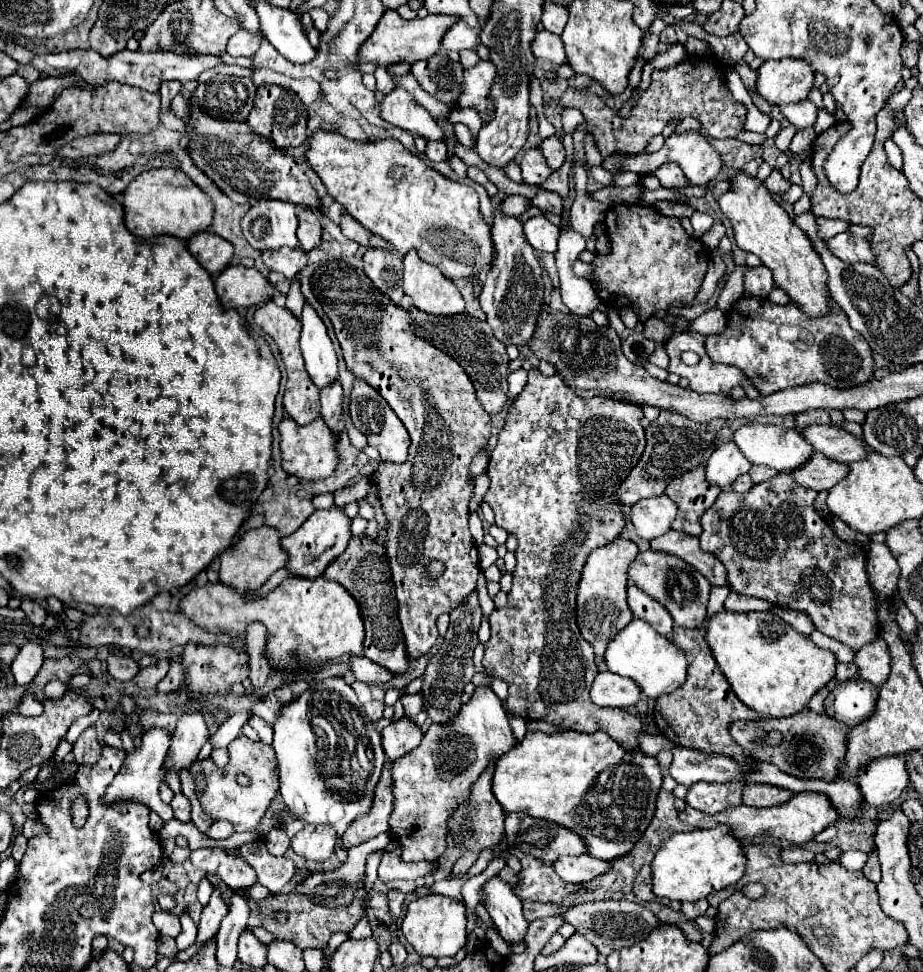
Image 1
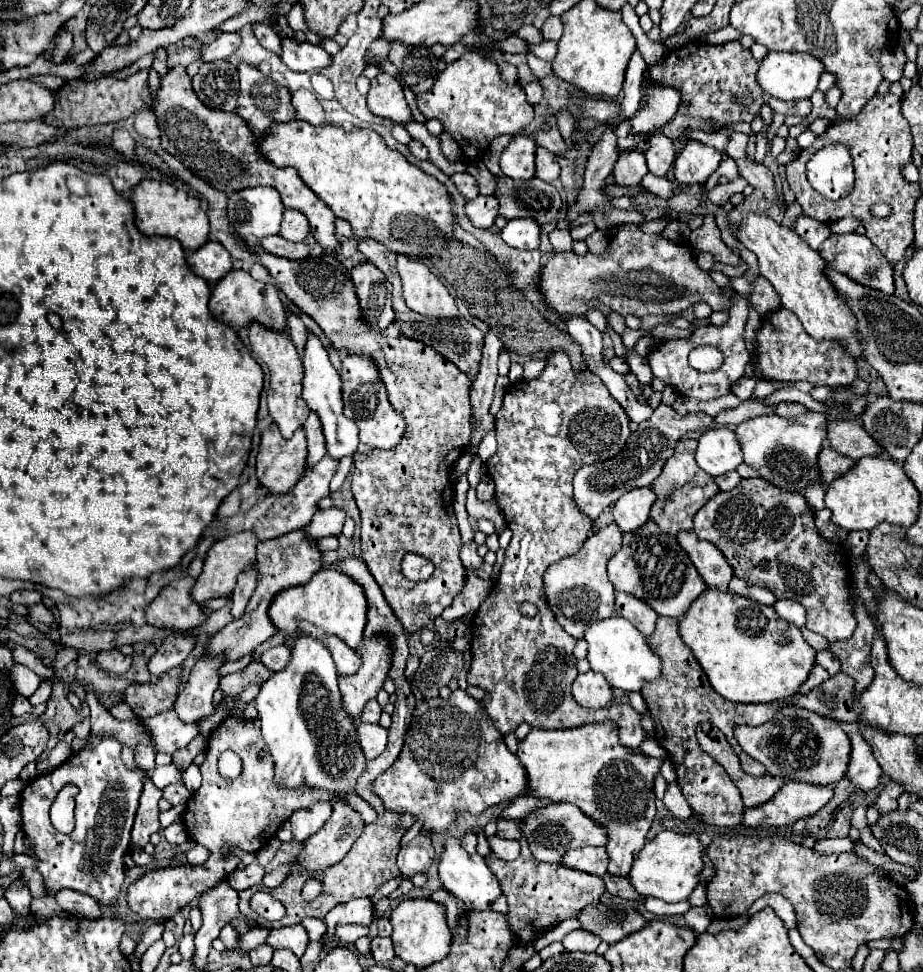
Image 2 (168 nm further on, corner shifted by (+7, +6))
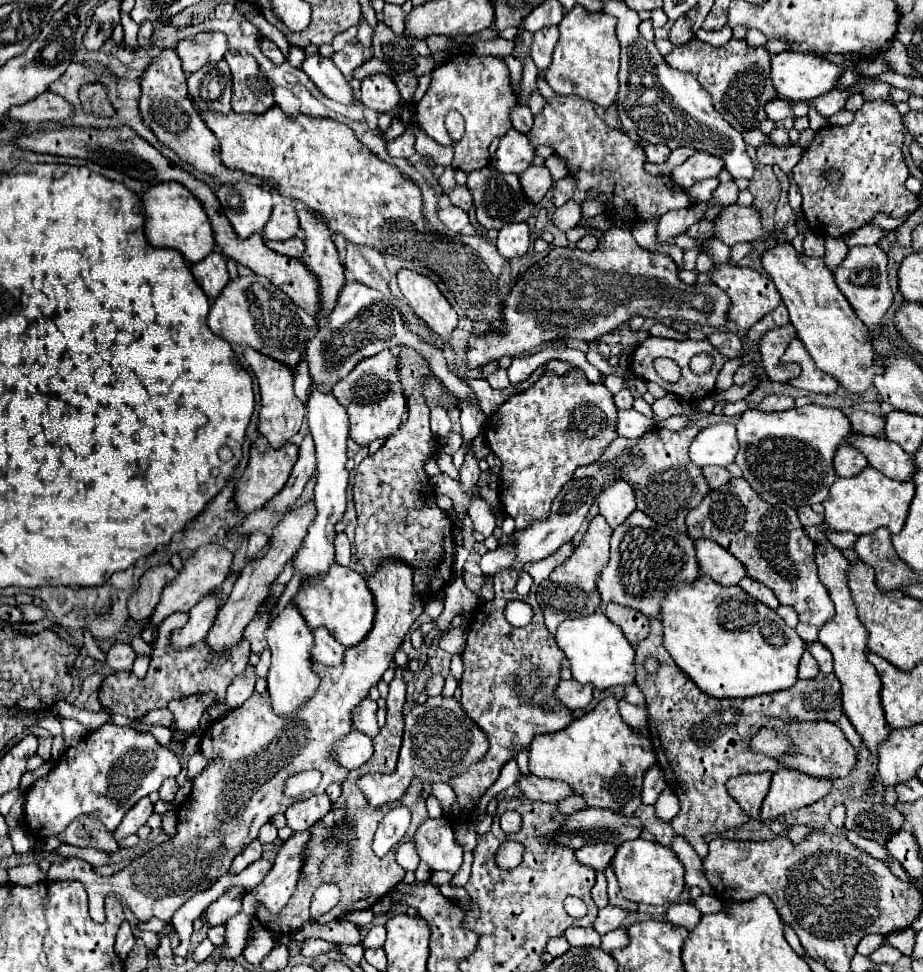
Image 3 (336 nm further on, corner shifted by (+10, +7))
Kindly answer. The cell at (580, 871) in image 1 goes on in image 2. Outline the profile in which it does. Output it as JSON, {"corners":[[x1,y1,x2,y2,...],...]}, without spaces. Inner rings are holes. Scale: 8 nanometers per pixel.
{"corners":[[604,847,572,849,570,853,564,853,560,865,602,877,608,873,608,853]]}

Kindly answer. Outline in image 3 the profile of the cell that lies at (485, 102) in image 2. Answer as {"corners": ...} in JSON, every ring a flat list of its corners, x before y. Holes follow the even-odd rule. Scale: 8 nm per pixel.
{"corners":[[451,54,447,62,433,70,429,88,425,96,415,102,415,122,417,126,431,136,441,146,451,146,451,138,445,130,443,116,449,110,457,110,465,120,465,134,455,144,455,156,451,166,463,170,465,174,481,170,489,164,489,144,493,138,501,138,511,130,509,112,515,106,517,96,509,84,509,72,503,60,495,56,477,56,477,54]]}

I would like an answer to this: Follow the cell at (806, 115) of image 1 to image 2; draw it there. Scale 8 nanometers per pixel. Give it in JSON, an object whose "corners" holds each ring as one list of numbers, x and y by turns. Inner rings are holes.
{"corners":[[770,97,768,99,768,105,772,107,774,113,780,113,780,115,800,115,800,117,806,117,810,113,810,99,800,99,800,101,780,101,780,99,774,99]]}

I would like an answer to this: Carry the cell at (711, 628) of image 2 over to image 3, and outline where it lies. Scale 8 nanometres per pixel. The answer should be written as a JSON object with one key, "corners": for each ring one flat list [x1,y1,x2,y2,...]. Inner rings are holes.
{"corners":[[699,576,693,582,681,582,673,586,661,602,663,622,663,646,671,654,677,668,689,676,701,692,713,698,747,698,765,692,785,690,797,680,797,666,805,652,805,644,789,628,775,610,767,608,759,600,753,600,739,586,721,586,709,576]]}

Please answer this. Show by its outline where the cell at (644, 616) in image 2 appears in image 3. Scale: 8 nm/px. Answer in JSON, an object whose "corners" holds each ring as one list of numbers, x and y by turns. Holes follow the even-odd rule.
{"corners":[[607,604,605,616,623,630,631,646,637,646,641,640,649,636,649,618,637,610,631,610,619,604]]}

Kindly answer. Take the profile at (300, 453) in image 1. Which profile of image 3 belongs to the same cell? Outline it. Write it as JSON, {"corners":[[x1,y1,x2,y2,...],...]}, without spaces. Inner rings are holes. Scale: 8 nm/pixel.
{"corners":[[259,438,253,446,251,446,251,456,247,462,247,468,243,472,243,476,237,480,235,484,235,492,233,492,233,502,237,504,237,510,241,514,251,514,253,510,261,508,265,502,269,502,289,480,291,468,297,462,297,446,295,444,285,444,279,450,269,448,269,444,265,444,263,438]]}

